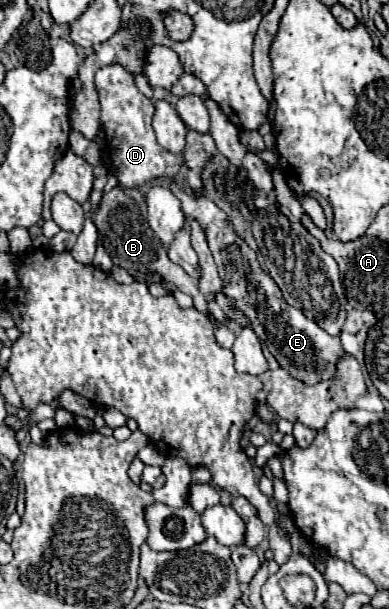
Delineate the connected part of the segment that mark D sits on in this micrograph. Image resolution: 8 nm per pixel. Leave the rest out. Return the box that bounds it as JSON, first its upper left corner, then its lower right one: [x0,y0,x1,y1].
[95,64,181,188]

